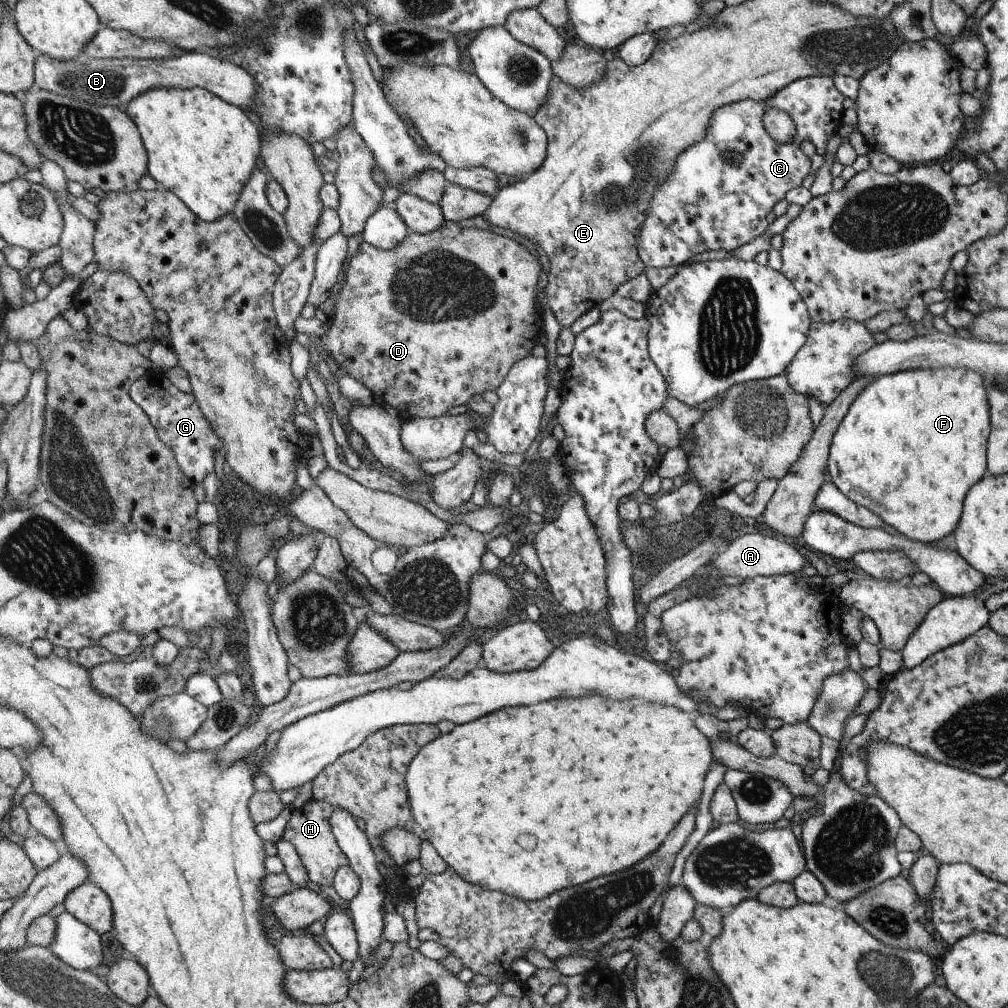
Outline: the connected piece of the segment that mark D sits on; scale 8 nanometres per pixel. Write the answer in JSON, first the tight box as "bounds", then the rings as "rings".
{"bounds":[320,222,542,418],"rings":[[[444,222],[439,229],[431,233],[420,234],[409,231],[407,238],[394,249],[379,249],[363,241],[356,254],[349,258],[347,270],[344,269],[343,274],[339,272],[337,276],[337,282],[343,281],[343,286],[340,286],[336,294],[335,312],[328,320],[328,334],[323,334],[320,340],[324,350],[338,368],[344,368],[348,376],[369,388],[378,402],[390,405],[397,412],[406,414],[407,410],[411,418],[426,418],[461,411],[467,408],[466,403],[470,398],[479,397],[482,392],[498,389],[514,368],[515,362],[531,354],[534,344],[538,342],[538,332],[542,330],[542,320],[538,318],[534,308],[537,302],[538,280],[540,280],[540,260],[537,256],[532,256],[532,252],[524,248],[520,242],[502,236],[501,233],[462,227],[457,222]]]}

